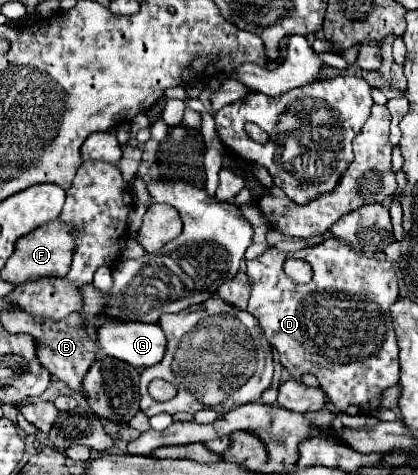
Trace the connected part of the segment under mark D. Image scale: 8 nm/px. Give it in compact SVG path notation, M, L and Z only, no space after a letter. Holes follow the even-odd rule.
M329 238L317 246L309 246L297 252L281 252L277 248L265 250L259 258L247 262L247 274L251 280L251 300L247 312L253 314L271 346L279 350L281 364L293 378L313 374L329 400L345 412L349 404L357 404L361 410L375 410L379 396L385 388L399 384L399 348L389 316L389 306L399 298L397 276L387 260L375 260L353 252L345 242ZM287 258L303 258L313 266L313 278L309 284L295 284L283 272Z

